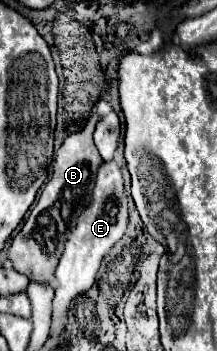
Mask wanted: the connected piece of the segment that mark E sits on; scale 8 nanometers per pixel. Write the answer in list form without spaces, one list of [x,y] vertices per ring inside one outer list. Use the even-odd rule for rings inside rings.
[[[102,161],[92,191],[92,203],[78,215],[76,227],[66,239],[66,249],[56,267],[56,297],[50,335],[58,335],[66,325],[66,311],[78,295],[84,295],[96,279],[104,255],[122,239],[128,227],[128,195],[124,193],[124,177],[116,161]]]

